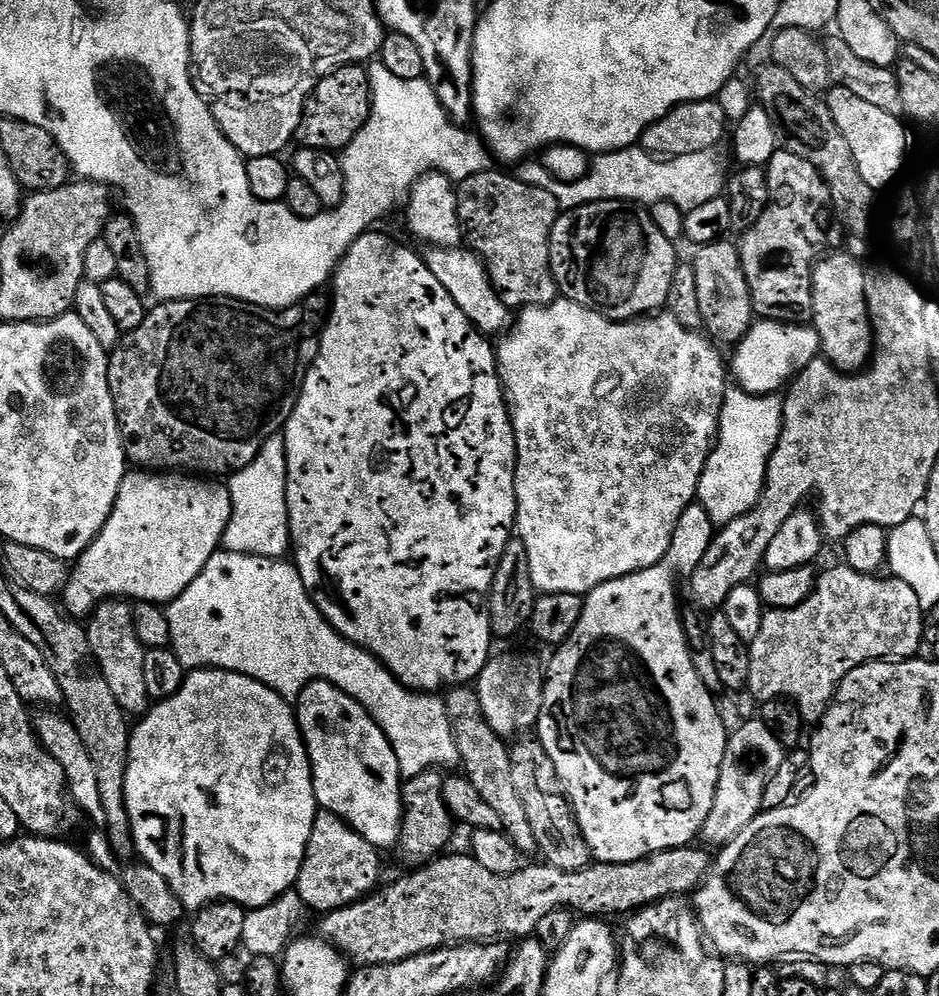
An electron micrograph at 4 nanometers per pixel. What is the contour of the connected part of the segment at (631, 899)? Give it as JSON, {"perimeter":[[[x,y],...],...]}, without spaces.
{"perimeter":[[[689,846],[655,852],[634,862],[593,862],[577,872],[563,872],[547,862],[539,862],[533,868],[524,866],[514,874],[503,876],[490,874],[490,870],[486,870],[486,866],[478,863],[471,854],[448,855],[441,855],[432,863],[417,867],[413,876],[404,876],[401,880],[394,881],[389,888],[381,887],[347,908],[331,909],[325,915],[328,917],[320,924],[319,939],[328,941],[356,966],[397,964],[423,952],[432,952],[435,948],[450,948],[454,944],[496,942],[501,938],[508,938],[504,936],[531,937],[538,922],[542,922],[542,918],[546,918],[546,914],[551,912],[571,910],[576,914],[581,912],[579,915],[584,918],[600,918],[612,916],[615,912],[632,914],[647,908],[649,904],[657,904],[659,900],[684,898],[687,892],[695,893],[704,883],[704,877],[708,875],[713,861],[711,855],[699,852],[696,846]]]}

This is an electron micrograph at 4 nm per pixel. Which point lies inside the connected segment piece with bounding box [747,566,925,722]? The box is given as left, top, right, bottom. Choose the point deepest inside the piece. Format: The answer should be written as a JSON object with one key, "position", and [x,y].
{"position":[801,654]}

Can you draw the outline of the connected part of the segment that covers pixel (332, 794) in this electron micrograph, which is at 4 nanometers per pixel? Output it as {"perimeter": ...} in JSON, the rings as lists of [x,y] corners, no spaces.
{"perimeter":[[[316,680],[313,684],[305,686],[300,691],[294,711],[312,763],[312,781],[317,805],[323,811],[339,816],[377,850],[395,849],[400,842],[400,821],[405,807],[398,758],[384,731],[376,725],[364,705],[350,698],[340,688],[334,687],[328,680]]]}

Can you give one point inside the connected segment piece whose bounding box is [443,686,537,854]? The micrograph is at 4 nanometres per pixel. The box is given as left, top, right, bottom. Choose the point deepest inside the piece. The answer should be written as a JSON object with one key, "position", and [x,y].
{"position":[486,761]}

